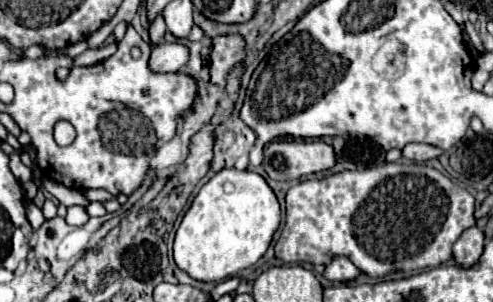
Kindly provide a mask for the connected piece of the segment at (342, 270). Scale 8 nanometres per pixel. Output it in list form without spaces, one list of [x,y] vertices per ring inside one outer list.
[[[334,257],[328,265],[326,265],[326,269],[324,269],[324,277],[328,279],[328,281],[336,281],[336,283],[340,283],[340,281],[350,281],[350,279],[354,279],[354,277],[358,277],[358,267],[354,267],[354,263],[350,261],[350,259],[346,259],[346,257]]]

